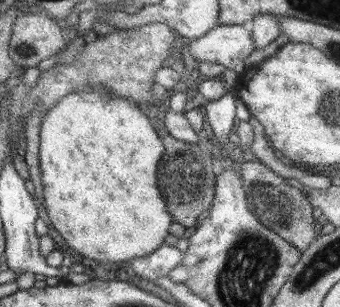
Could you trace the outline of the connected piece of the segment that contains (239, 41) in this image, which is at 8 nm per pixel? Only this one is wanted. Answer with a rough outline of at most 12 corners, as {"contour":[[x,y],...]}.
{"contour":[[216,25],[187,44],[196,64],[244,70],[254,50],[242,25]]}

